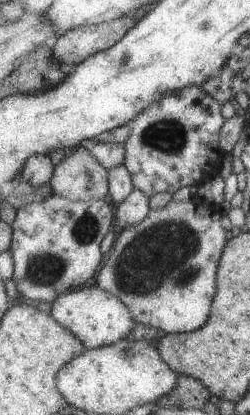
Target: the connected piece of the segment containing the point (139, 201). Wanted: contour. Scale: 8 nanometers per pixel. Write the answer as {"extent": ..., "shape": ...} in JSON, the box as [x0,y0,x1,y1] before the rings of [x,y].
{"extent":[116,188,150,232],"shape":[[[135,188],[133,193],[116,206],[116,229],[121,232],[129,226],[140,224],[150,214],[150,197]]]}

